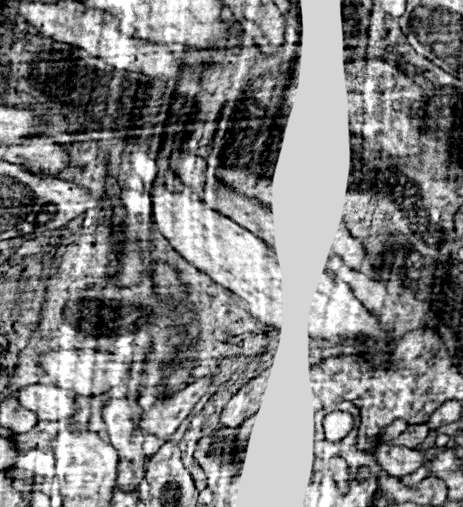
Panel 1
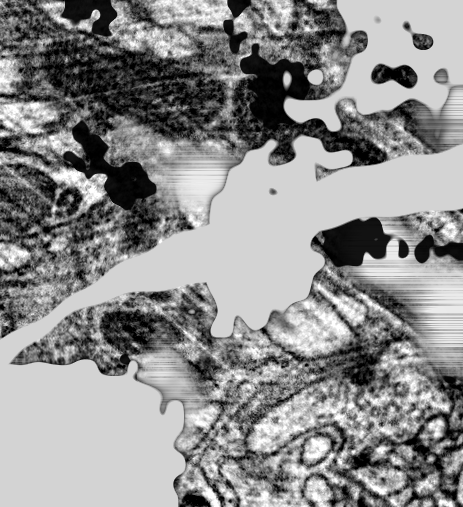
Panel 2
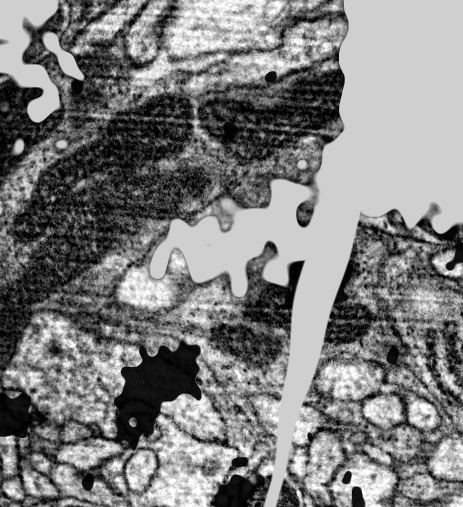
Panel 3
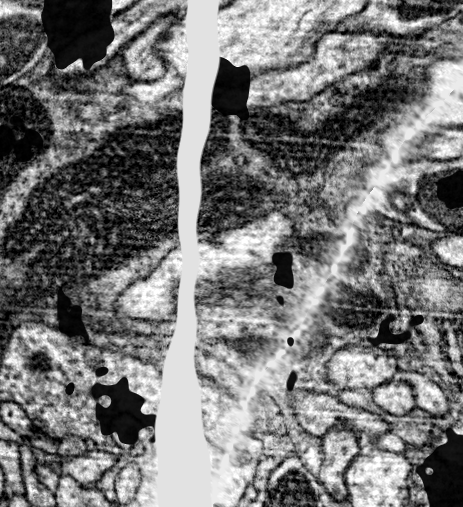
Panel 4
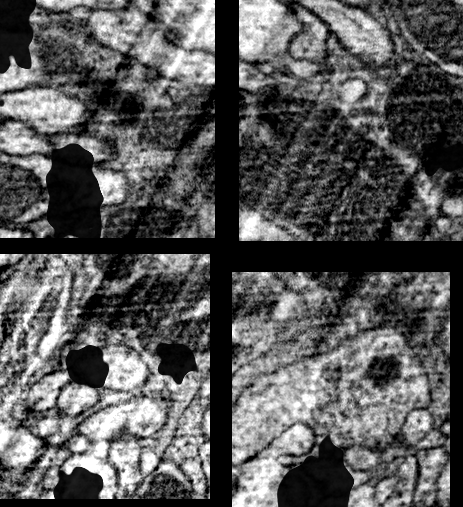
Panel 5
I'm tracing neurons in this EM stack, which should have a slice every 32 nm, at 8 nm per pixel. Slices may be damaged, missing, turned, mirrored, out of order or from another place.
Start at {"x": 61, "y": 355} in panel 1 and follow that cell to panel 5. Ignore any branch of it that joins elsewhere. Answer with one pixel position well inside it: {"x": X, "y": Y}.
{"x": 118, "y": 368}

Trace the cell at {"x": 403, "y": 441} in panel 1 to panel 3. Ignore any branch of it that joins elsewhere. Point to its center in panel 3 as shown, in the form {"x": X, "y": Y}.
{"x": 47, "y": 431}

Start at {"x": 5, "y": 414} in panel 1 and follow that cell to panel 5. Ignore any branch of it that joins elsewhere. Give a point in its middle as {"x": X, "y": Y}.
{"x": 43, "y": 396}

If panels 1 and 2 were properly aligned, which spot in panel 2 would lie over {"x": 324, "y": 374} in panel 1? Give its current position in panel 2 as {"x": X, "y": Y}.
{"x": 313, "y": 397}

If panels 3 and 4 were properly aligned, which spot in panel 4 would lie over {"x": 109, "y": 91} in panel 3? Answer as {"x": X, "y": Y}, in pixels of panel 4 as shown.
{"x": 108, "y": 105}

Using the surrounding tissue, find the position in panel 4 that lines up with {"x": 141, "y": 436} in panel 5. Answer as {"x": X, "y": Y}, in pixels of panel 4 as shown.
{"x": 322, "y": 435}

